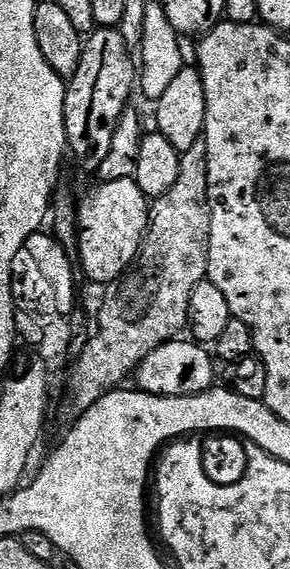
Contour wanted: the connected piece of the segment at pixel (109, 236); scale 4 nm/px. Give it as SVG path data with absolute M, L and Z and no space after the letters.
M134 179L103 181L77 205L79 211L79 247L77 261L83 264L91 281L114 283L131 268L139 255L143 234L147 231L149 198Z

